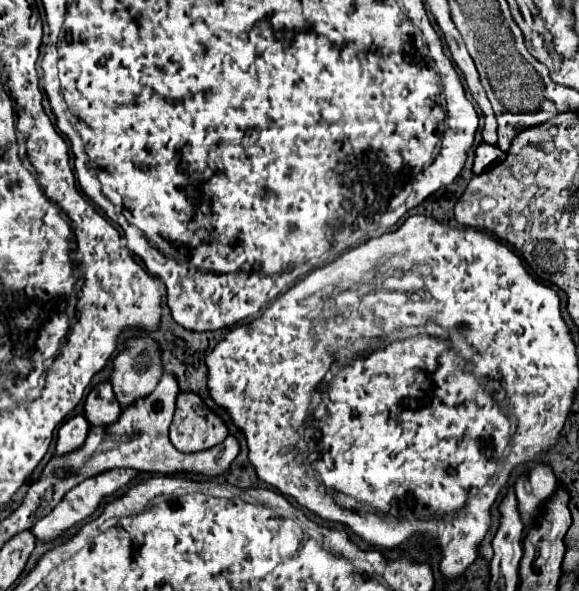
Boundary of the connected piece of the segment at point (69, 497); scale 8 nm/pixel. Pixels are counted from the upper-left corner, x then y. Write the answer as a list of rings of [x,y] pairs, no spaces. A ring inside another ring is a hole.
[[[108,469],[108,471],[102,471],[102,473],[96,475],[96,477],[84,479],[84,481],[78,483],[74,489],[70,489],[70,491],[64,495],[64,499],[62,499],[46,517],[42,517],[42,519],[30,529],[32,535],[36,537],[38,543],[50,543],[50,541],[60,539],[60,537],[62,537],[68,529],[72,529],[76,523],[80,523],[80,521],[84,521],[86,517],[90,517],[90,515],[98,509],[98,505],[104,501],[104,497],[108,497],[108,495],[116,493],[118,489],[126,487],[136,475],[138,475],[136,469]]]

